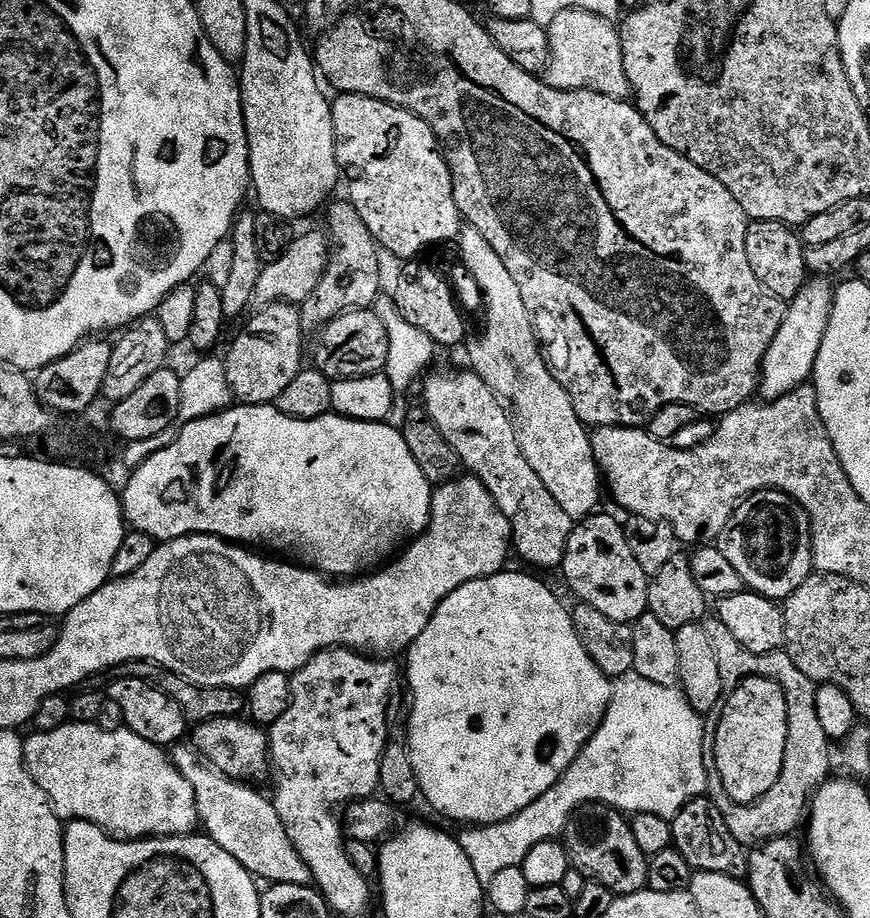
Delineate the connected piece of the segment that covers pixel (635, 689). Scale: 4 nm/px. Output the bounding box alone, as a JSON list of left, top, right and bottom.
[459,670,707,886]

